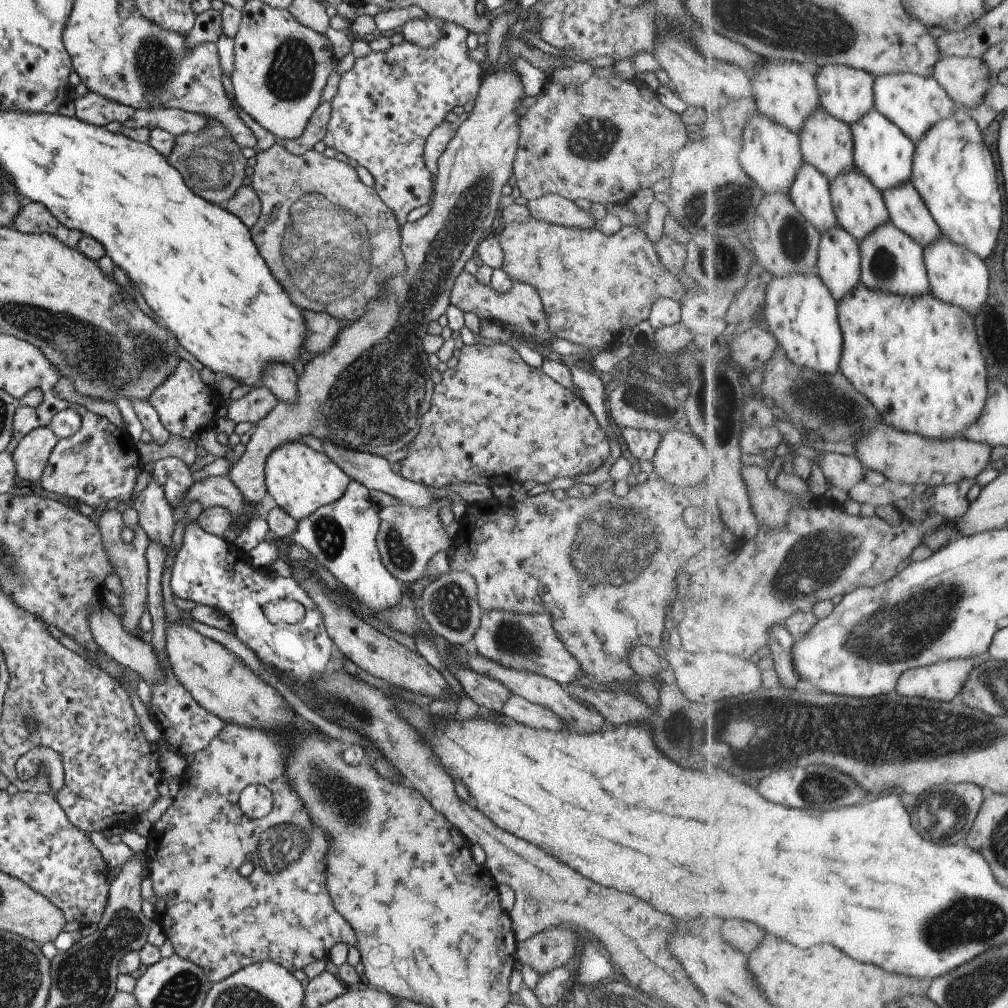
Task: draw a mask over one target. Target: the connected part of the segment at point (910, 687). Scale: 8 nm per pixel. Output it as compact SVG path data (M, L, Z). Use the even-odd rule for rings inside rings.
M976 658L954 659L910 669L901 676L897 693L903 697L953 701L976 664Z

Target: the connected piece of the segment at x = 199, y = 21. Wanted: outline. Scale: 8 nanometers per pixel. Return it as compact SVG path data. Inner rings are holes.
M212 9L196 14L191 31L184 38L184 48L193 49L202 43L215 43L220 38L220 12Z

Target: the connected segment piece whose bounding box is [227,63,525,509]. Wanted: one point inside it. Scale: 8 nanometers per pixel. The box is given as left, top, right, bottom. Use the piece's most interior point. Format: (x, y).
(368, 392)

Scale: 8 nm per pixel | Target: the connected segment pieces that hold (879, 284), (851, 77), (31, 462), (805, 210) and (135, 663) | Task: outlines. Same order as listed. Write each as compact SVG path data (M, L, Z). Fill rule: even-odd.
M892 222L877 228L873 235L860 244L860 250L862 253L862 282L867 289L912 298L932 293L928 266L925 263L925 248Z
M829 64L825 67L815 67L813 70L820 89L822 107L838 120L844 121L847 125L853 125L876 109L875 76L849 65Z
M49 426L35 428L21 438L11 453L19 480L33 482L40 479L57 439Z
M806 162L790 195L803 217L821 234L838 225L830 184L823 172Z
M93 605L86 617L88 623L88 630L91 634L93 643L100 649L100 652L105 654L109 659L112 659L117 665L122 668L134 671L138 676L147 683L152 685L162 679L160 669L158 668L158 661L152 654L150 643L144 644L136 636L126 634L121 627L118 616L113 612L108 611L103 606Z

